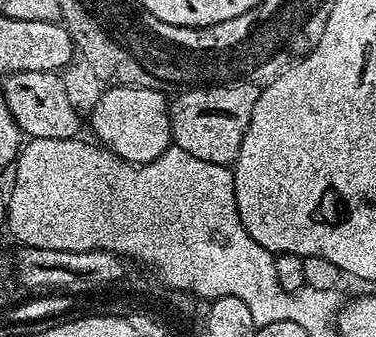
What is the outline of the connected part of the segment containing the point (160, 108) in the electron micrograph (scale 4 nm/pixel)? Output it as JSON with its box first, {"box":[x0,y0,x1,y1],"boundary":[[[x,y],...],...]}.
{"box":[91,87,173,164],"boundary":[[[106,87],[101,100],[91,111],[96,139],[128,164],[146,164],[159,158],[159,154],[171,147],[173,139],[169,125],[170,101],[167,96],[165,100],[165,95],[164,91],[156,92],[150,88]]]}

